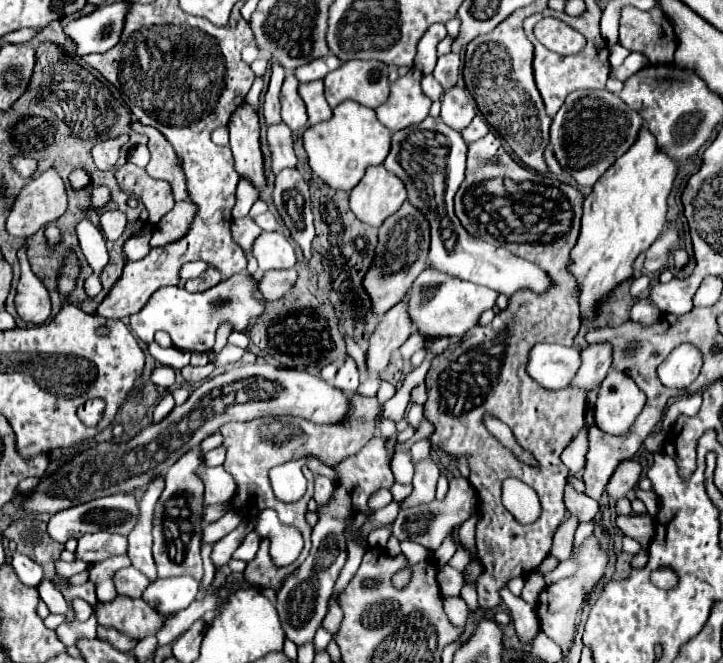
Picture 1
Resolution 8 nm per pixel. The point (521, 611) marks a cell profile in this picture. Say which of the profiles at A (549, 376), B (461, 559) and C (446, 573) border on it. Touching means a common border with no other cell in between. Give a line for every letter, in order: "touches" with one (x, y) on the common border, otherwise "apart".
A: apart
B: apart
C: apart

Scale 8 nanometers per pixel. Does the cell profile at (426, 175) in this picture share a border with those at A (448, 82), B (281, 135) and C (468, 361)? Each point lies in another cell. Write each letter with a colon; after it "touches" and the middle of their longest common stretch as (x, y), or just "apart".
A: apart
B: apart
C: touches (536, 265)

